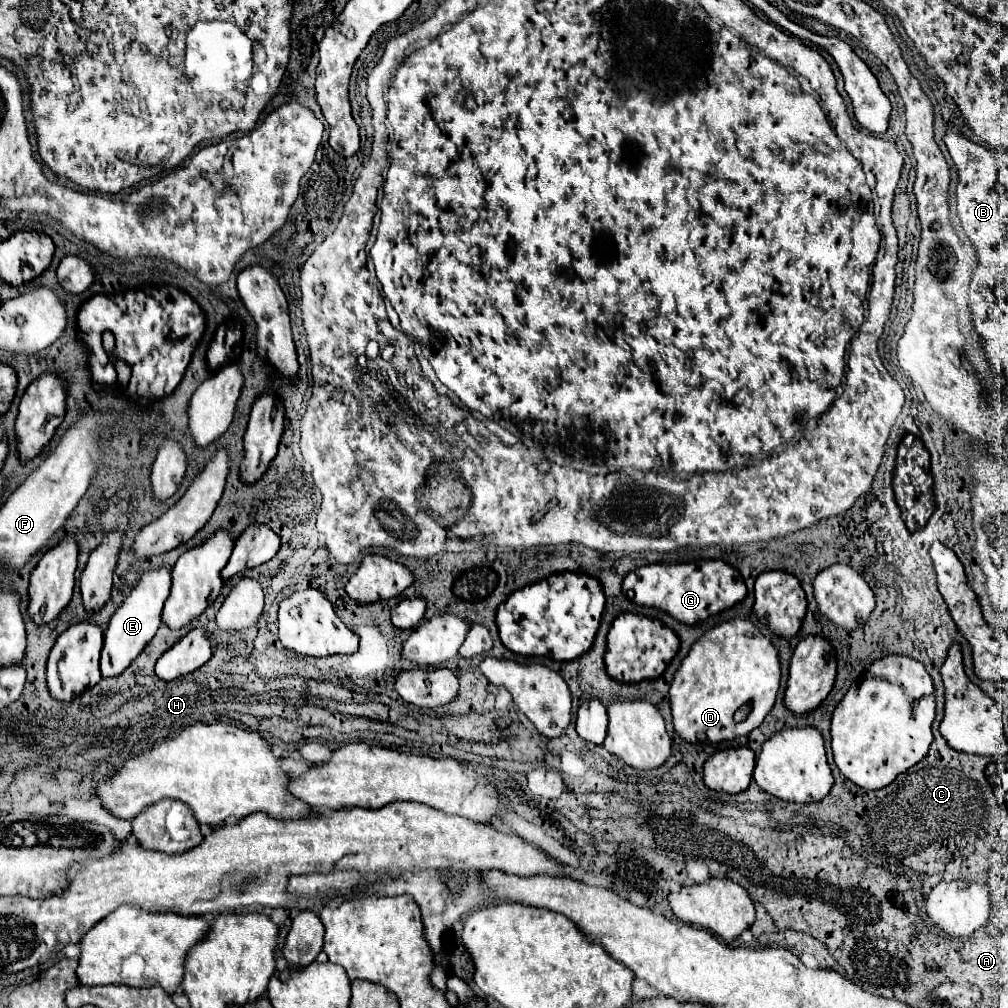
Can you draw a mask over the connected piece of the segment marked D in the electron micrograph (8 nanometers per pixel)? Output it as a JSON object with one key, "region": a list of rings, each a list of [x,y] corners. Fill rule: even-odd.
{"region":[[[733,618],[727,622],[721,622],[715,628],[707,630],[691,646],[689,654],[683,658],[679,670],[675,672],[675,678],[669,688],[675,732],[687,742],[723,742],[723,740],[733,740],[737,736],[745,736],[753,728],[757,728],[765,720],[769,710],[773,708],[777,692],[779,692],[779,680],[781,680],[779,652],[771,644],[771,640],[767,636],[763,636],[761,630],[749,620]],[[745,702],[753,702],[751,714],[747,716],[747,720],[735,722],[733,714]]]}

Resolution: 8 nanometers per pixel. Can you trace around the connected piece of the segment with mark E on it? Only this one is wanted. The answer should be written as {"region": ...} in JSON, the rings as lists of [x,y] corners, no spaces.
{"region":[[[161,564],[159,568],[145,570],[135,586],[129,590],[129,594],[123,598],[123,602],[117,606],[115,614],[109,620],[107,632],[105,632],[105,646],[101,652],[101,674],[103,676],[117,676],[121,674],[145,648],[145,644],[153,638],[153,634],[161,626],[161,610],[163,602],[169,596],[171,588],[171,568],[167,564]]]}

